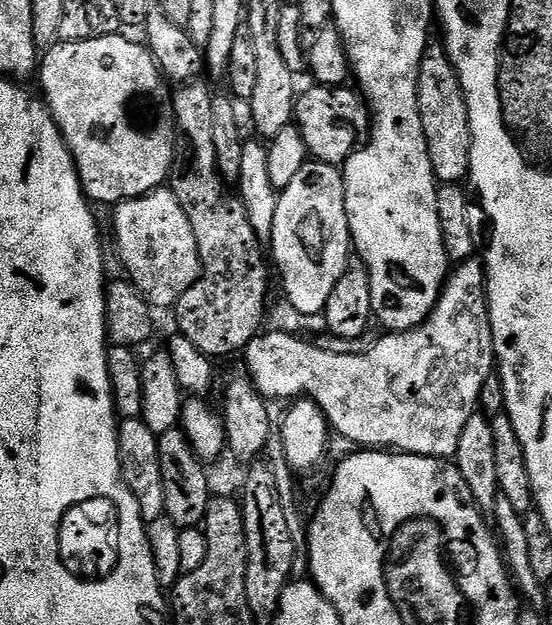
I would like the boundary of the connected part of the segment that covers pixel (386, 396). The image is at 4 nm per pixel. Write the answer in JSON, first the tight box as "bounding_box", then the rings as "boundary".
{"bounding_box":[243,259,495,458],"boundary":[[[480,259],[462,260],[452,269],[451,275],[446,279],[445,286],[441,290],[441,296],[437,299],[437,305],[433,313],[422,322],[421,327],[412,328],[406,332],[389,332],[385,337],[381,336],[373,341],[367,351],[359,356],[355,354],[333,354],[328,350],[319,350],[316,343],[307,341],[300,335],[293,335],[284,331],[262,331],[245,347],[243,359],[249,369],[248,375],[257,386],[258,392],[266,398],[274,396],[277,400],[288,401],[304,394],[308,399],[315,400],[325,414],[326,421],[334,433],[346,436],[354,440],[357,446],[384,446],[389,450],[396,450],[401,454],[410,456],[439,456],[442,458],[456,457],[459,446],[459,434],[463,434],[463,426],[467,426],[467,418],[475,415],[479,408],[481,387],[488,376],[494,375],[495,357],[493,354],[493,335],[491,334],[491,318],[489,317],[489,289],[485,265]]]}

